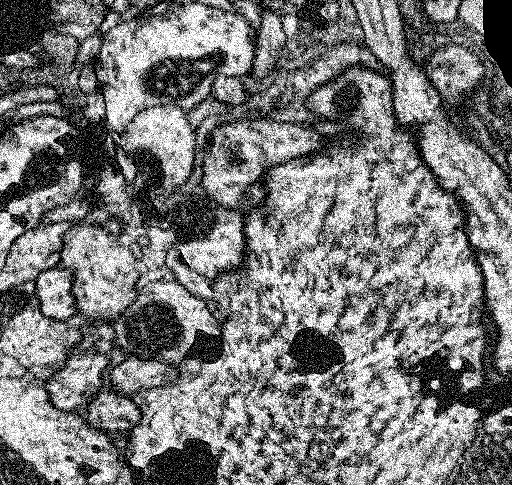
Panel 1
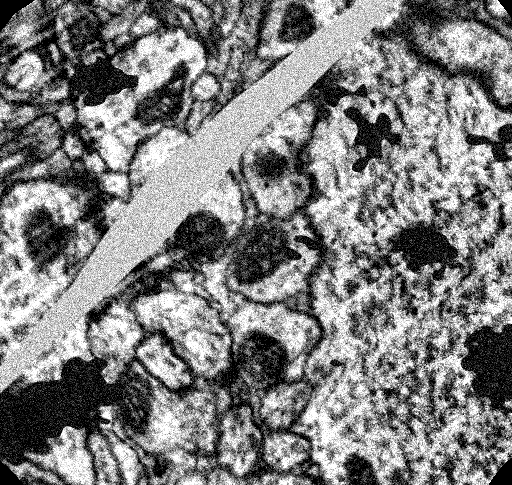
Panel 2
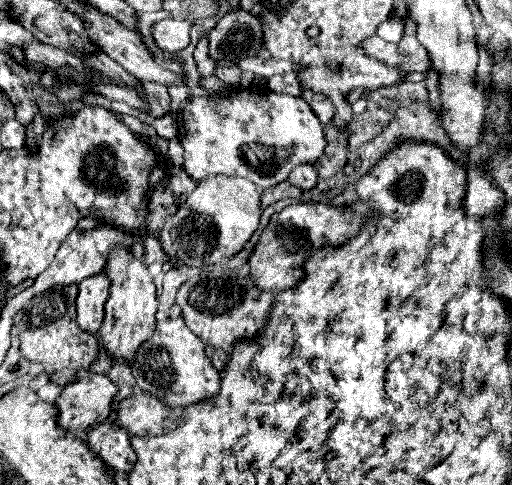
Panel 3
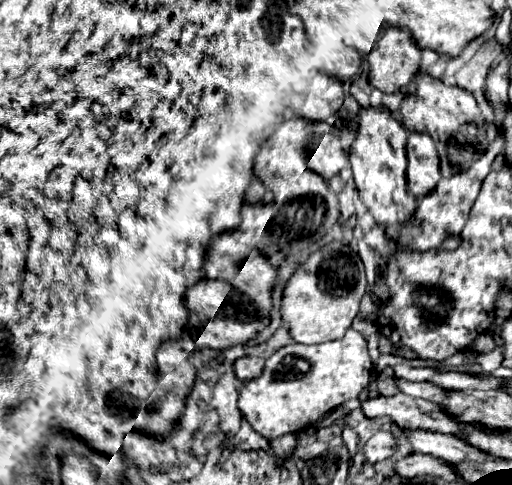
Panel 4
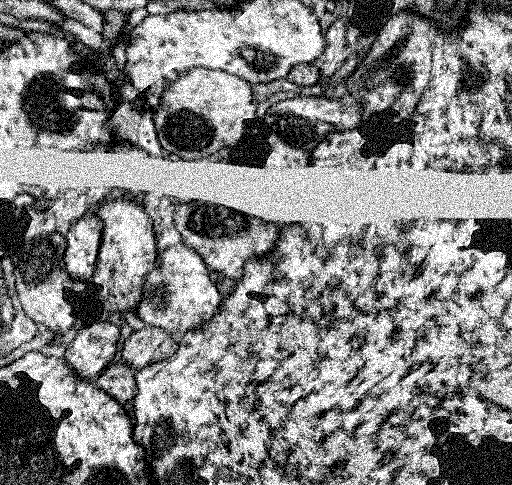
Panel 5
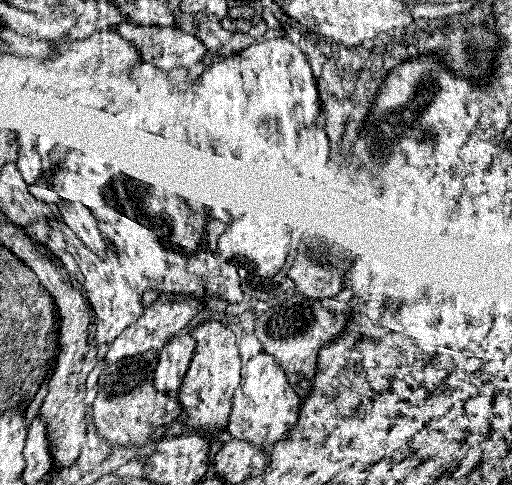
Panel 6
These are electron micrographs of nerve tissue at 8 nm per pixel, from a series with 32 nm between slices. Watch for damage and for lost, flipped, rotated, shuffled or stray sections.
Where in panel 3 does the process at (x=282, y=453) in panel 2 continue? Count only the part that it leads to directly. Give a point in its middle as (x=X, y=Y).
(x=112, y=444)

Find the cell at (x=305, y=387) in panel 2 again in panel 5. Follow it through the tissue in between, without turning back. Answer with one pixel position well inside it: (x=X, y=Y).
(x=148, y=346)

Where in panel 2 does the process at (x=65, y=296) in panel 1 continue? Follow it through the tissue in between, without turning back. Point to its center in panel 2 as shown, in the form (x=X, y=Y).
(x=155, y=353)

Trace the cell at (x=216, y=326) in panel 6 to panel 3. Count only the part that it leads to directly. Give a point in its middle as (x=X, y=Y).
(x=131, y=306)

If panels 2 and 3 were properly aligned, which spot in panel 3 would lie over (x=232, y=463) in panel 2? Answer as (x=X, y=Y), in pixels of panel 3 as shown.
(x=65, y=411)

